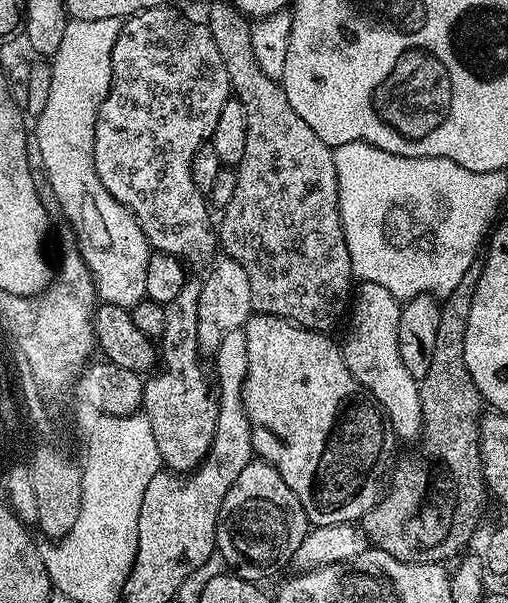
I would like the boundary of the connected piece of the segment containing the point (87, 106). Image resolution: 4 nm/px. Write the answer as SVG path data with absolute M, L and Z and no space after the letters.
M70 20L64 42L52 58L52 90L48 106L36 118L32 133L40 141L46 179L62 207L61 215L70 224L82 257L94 275L94 288L101 303L132 310L146 299L150 243L137 218L100 182L94 165L94 139L98 108L106 101L114 80L112 48L120 35L116 20Z

